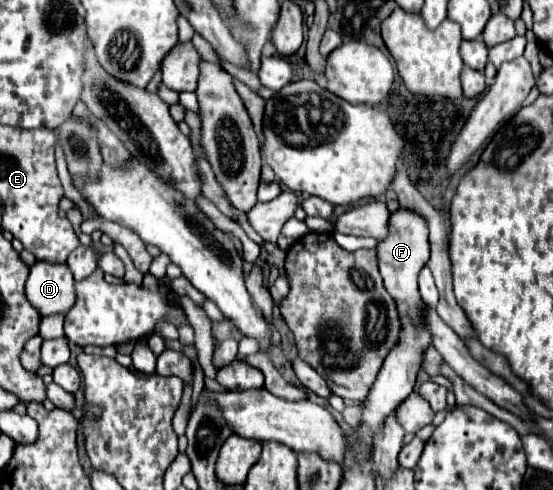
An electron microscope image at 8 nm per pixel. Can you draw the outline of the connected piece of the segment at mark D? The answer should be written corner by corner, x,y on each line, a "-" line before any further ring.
37,260
31,266
25,294
41,316
67,314
75,302
73,274
69,266

